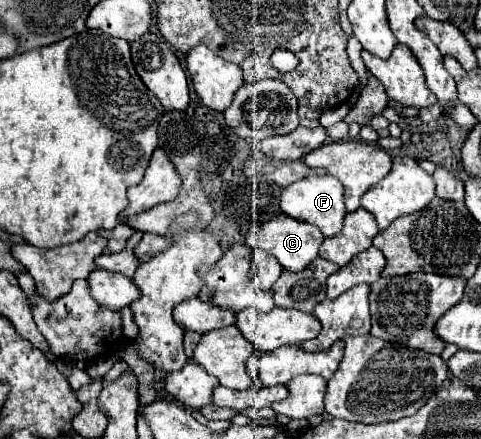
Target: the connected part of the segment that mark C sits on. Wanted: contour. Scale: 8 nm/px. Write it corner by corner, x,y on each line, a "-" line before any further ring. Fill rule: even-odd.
278,215
274,219
258,225
256,229
252,229
248,233
246,241
248,241
248,245
252,249
264,249
270,255
274,255
284,269
288,269
288,271
302,271
304,267
308,267
318,257
318,247
322,245
324,235
320,233
318,227
314,227
310,223
304,223
304,221
286,217
286,215

